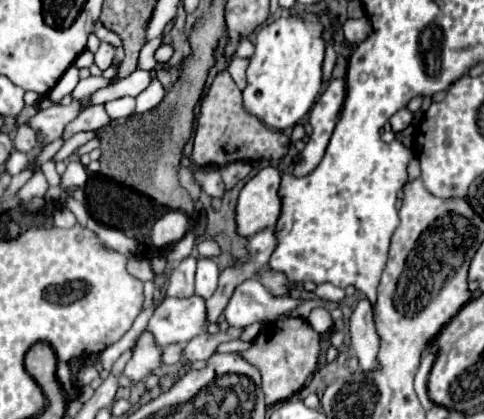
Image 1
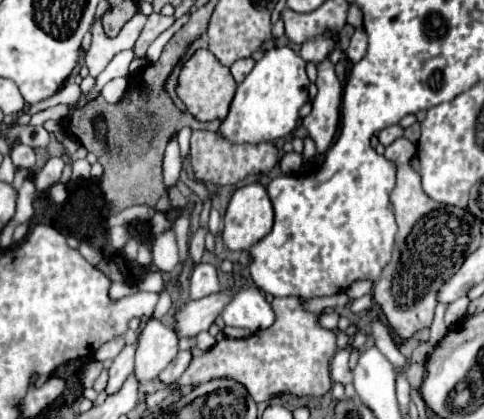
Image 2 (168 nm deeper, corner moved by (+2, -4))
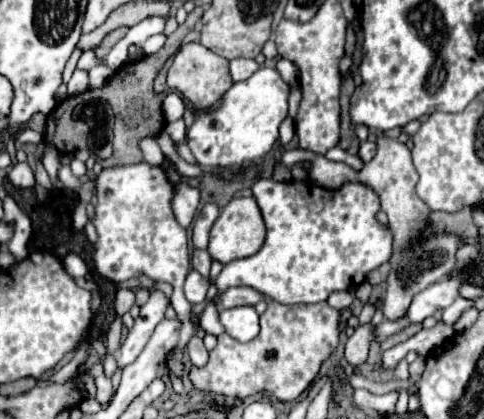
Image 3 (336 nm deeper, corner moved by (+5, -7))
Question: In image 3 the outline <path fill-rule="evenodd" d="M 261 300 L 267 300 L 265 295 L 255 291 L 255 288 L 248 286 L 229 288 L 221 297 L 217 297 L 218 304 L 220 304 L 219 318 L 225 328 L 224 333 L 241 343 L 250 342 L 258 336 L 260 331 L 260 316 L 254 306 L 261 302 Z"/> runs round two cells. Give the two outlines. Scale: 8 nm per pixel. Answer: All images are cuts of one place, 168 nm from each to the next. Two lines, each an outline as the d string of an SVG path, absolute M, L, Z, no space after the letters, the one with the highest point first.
M248 286L229 288L221 297L217 297L220 309L235 308L236 306L255 306L261 300L267 300L261 292Z
M253 306L220 309L219 318L225 328L224 333L237 342L250 342L259 335L260 316Z

